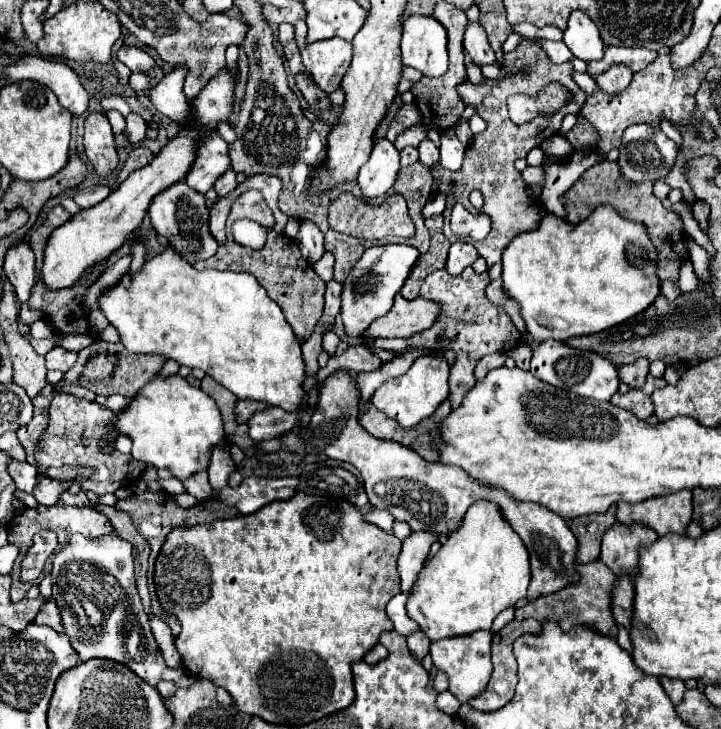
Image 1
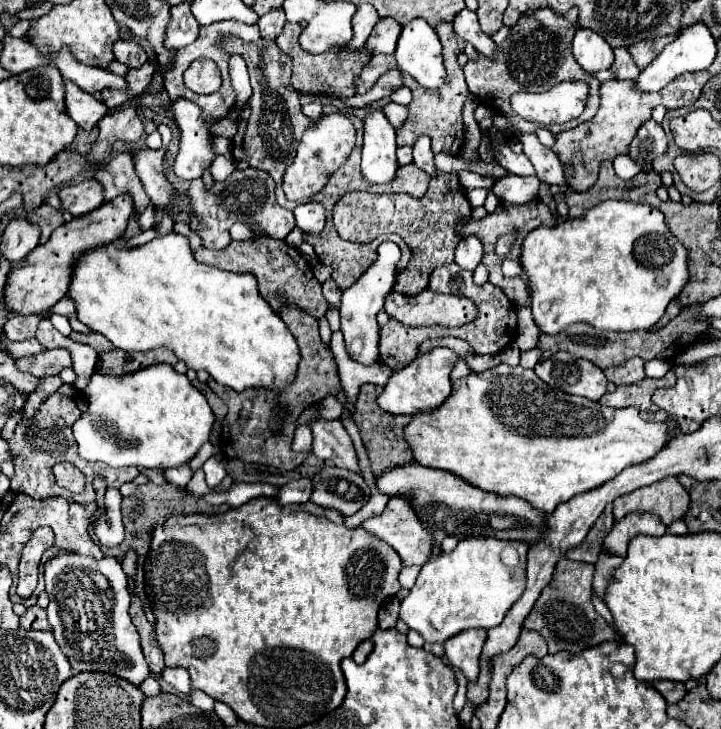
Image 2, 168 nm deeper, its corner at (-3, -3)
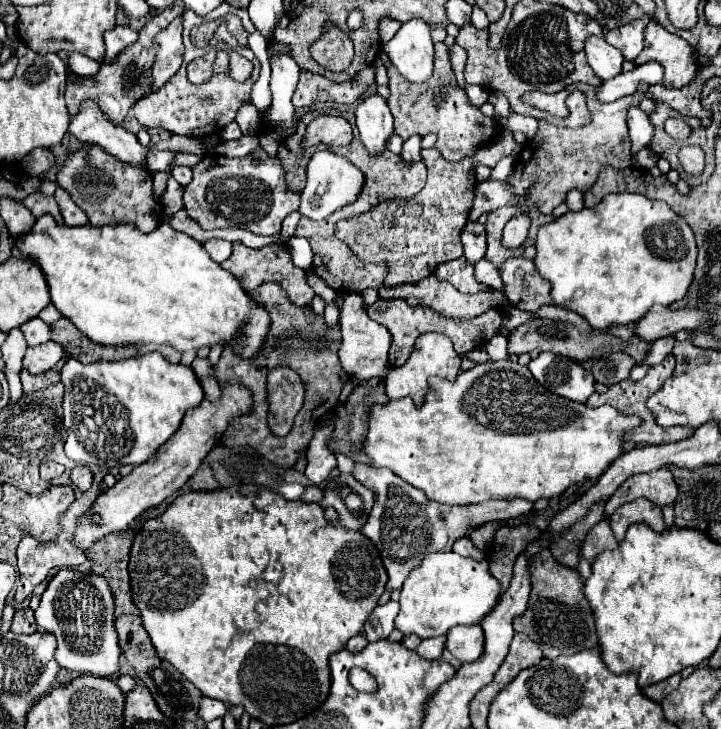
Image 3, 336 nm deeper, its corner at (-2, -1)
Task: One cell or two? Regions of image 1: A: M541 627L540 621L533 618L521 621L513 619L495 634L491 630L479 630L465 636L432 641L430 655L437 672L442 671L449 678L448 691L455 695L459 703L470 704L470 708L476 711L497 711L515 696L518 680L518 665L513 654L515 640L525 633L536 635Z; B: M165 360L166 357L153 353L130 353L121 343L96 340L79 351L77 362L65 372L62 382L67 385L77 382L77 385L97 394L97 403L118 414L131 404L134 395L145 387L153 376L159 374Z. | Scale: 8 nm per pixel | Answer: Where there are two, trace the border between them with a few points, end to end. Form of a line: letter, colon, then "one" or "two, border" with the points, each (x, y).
A: two, border (493, 634), (491, 637), (492, 673), (484, 690), (469, 703)
B: two, border (97, 396), (119, 393), (128, 395), (131, 398)

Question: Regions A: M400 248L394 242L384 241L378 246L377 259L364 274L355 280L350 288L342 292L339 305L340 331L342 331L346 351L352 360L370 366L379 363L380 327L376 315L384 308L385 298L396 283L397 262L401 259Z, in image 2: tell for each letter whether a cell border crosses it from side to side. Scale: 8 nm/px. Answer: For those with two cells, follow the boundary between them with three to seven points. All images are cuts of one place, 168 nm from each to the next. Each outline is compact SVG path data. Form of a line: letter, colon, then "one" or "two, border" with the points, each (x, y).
A: one

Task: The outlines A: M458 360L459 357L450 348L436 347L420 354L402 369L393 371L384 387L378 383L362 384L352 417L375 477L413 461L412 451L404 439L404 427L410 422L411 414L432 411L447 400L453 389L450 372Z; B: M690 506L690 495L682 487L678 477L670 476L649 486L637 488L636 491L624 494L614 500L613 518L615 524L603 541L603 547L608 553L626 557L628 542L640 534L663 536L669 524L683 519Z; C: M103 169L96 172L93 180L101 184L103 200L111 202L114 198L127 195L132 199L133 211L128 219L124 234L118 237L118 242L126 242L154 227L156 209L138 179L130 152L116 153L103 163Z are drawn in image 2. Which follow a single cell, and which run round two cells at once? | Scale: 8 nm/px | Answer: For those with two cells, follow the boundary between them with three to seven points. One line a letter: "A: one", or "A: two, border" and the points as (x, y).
A: two, border (383, 387), (376, 398), (376, 403), (384, 411), (392, 414), (407, 414), (409, 416)
B: two, border (615, 521), (619, 520), (629, 511), (652, 511), (667, 526)
C: two, border (149, 201), (138, 217), (138, 223), (142, 230)

